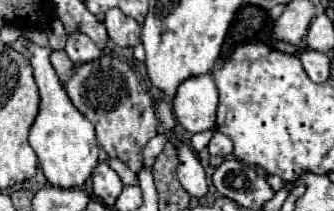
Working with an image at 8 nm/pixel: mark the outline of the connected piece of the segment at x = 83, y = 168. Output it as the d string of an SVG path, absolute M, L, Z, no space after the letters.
M54 21L52 27L48 29L48 37L50 37L50 47L38 47L34 43L28 43L32 53L30 63L34 69L34 79L40 89L40 111L30 129L30 145L38 155L46 179L54 187L64 187L64 189L82 187L86 179L92 175L94 167L98 165L98 141L96 141L94 125L74 107L50 63L50 53L56 49L64 49L66 43L66 31L62 23Z

